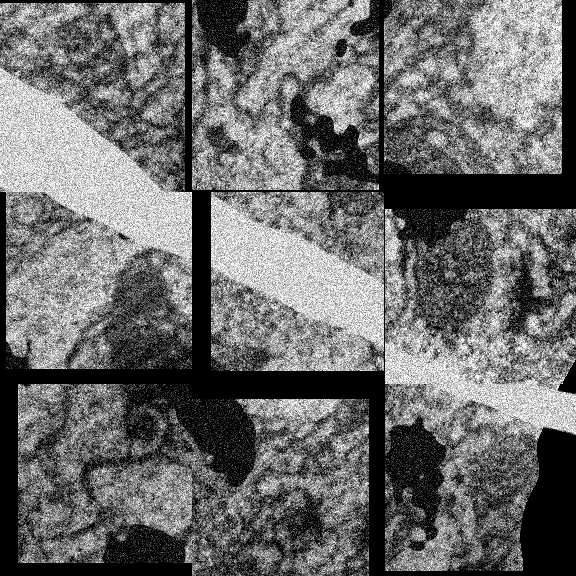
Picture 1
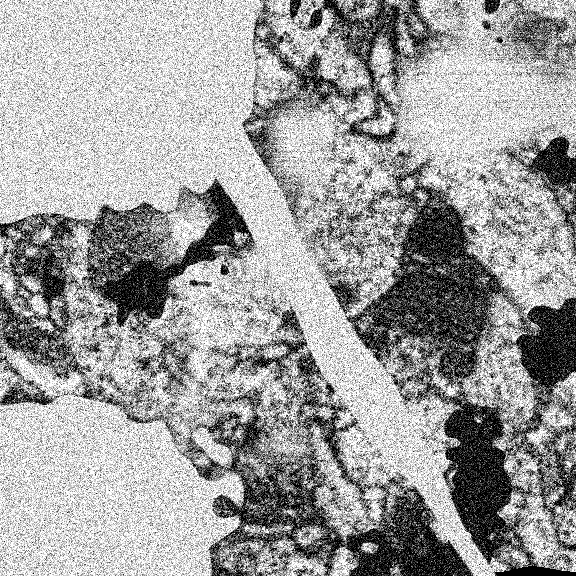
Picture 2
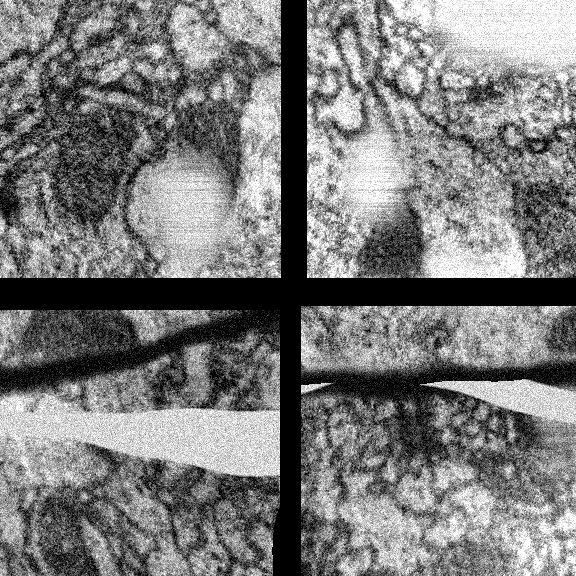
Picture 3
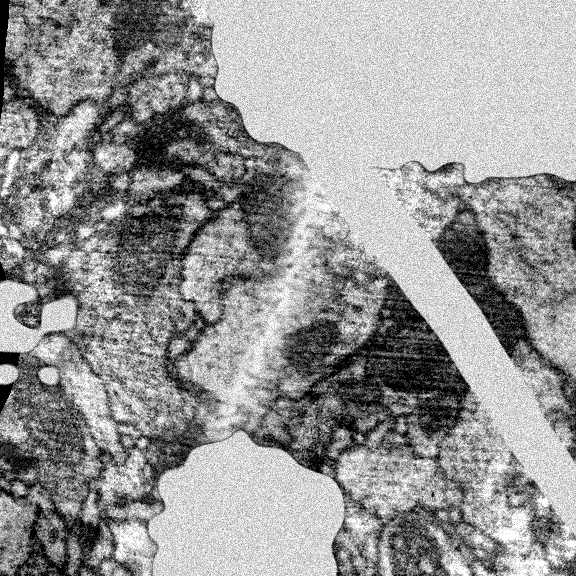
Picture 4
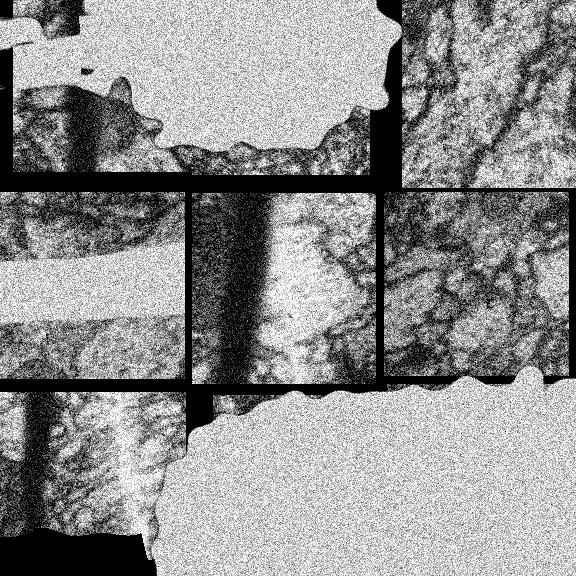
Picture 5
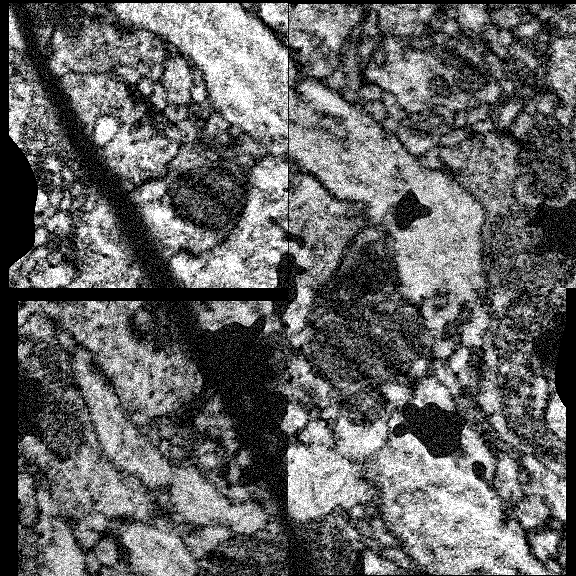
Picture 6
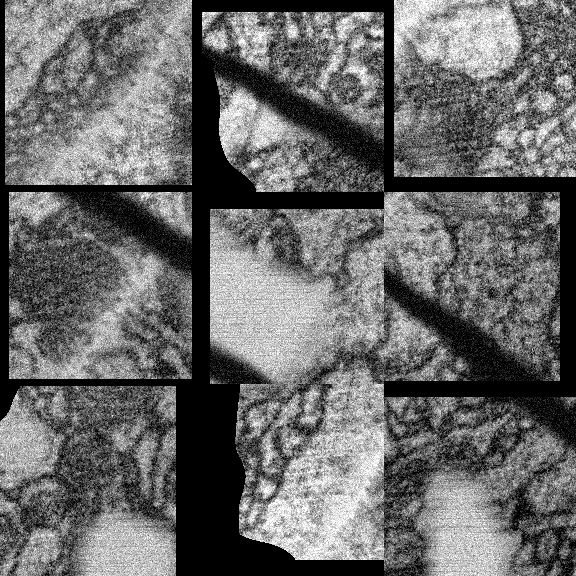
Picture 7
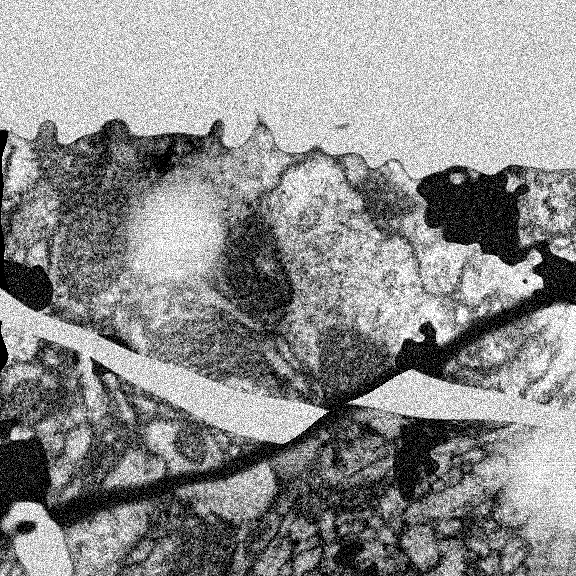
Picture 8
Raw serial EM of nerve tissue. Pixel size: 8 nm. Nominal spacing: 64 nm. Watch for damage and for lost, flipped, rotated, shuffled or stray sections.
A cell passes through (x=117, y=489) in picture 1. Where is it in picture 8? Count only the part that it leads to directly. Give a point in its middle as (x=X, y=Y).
(x=240, y=484)

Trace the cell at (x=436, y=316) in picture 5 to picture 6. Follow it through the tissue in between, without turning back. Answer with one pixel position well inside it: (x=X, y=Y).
(x=107, y=550)

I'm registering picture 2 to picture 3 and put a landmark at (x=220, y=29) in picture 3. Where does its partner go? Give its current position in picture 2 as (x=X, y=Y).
(x=279, y=65)

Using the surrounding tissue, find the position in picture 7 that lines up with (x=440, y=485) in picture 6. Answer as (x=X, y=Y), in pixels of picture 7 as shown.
(x=369, y=419)

